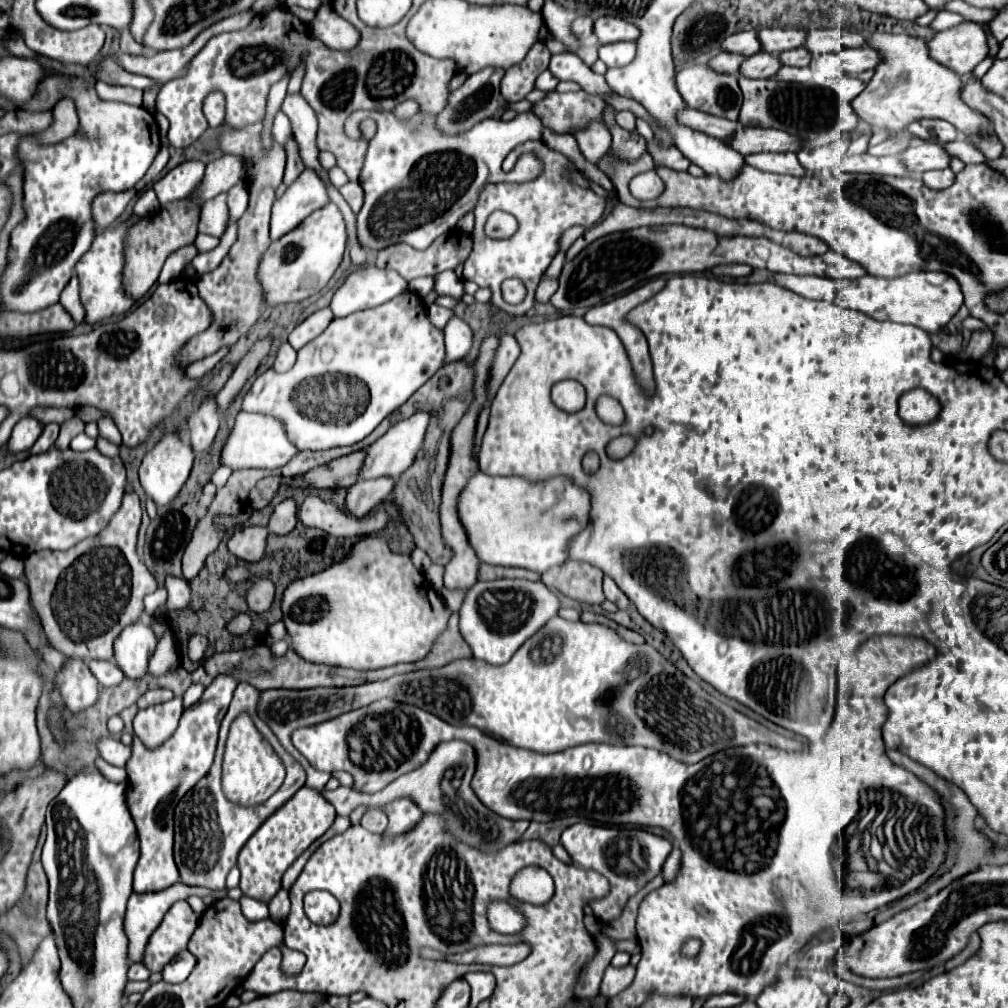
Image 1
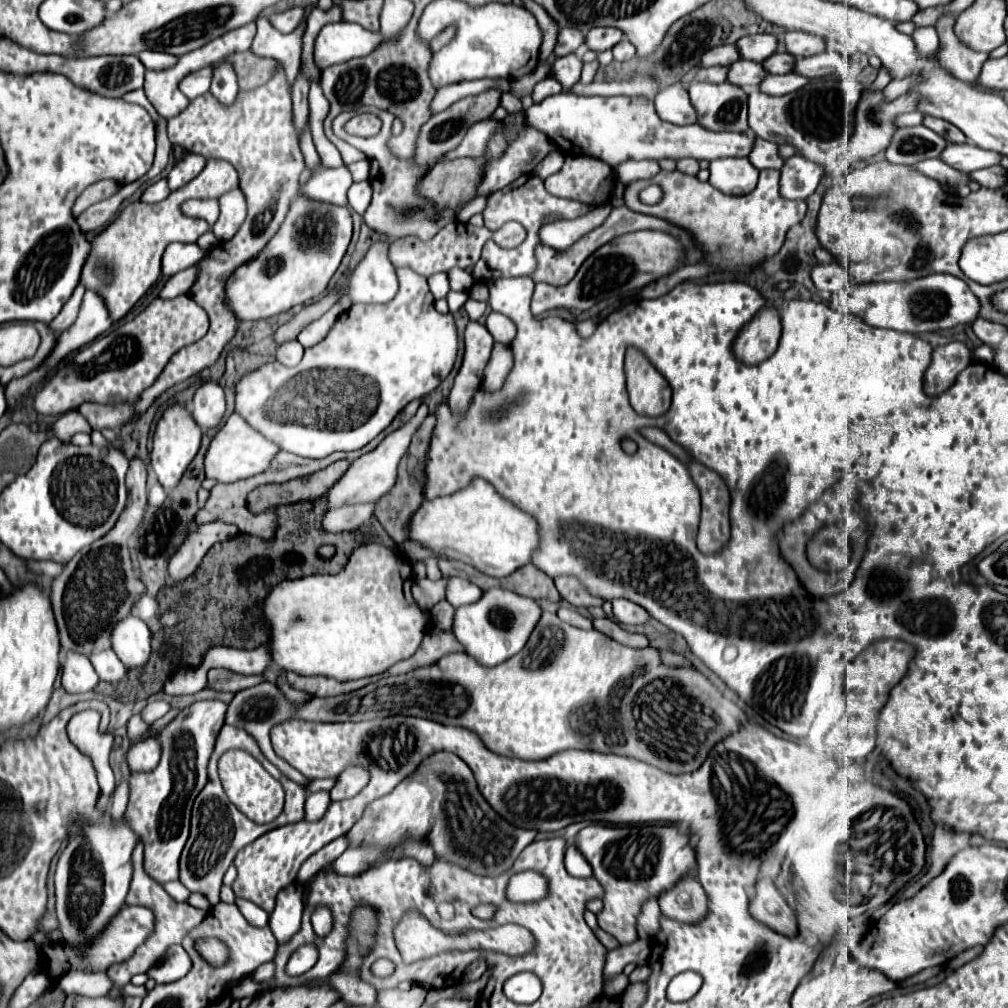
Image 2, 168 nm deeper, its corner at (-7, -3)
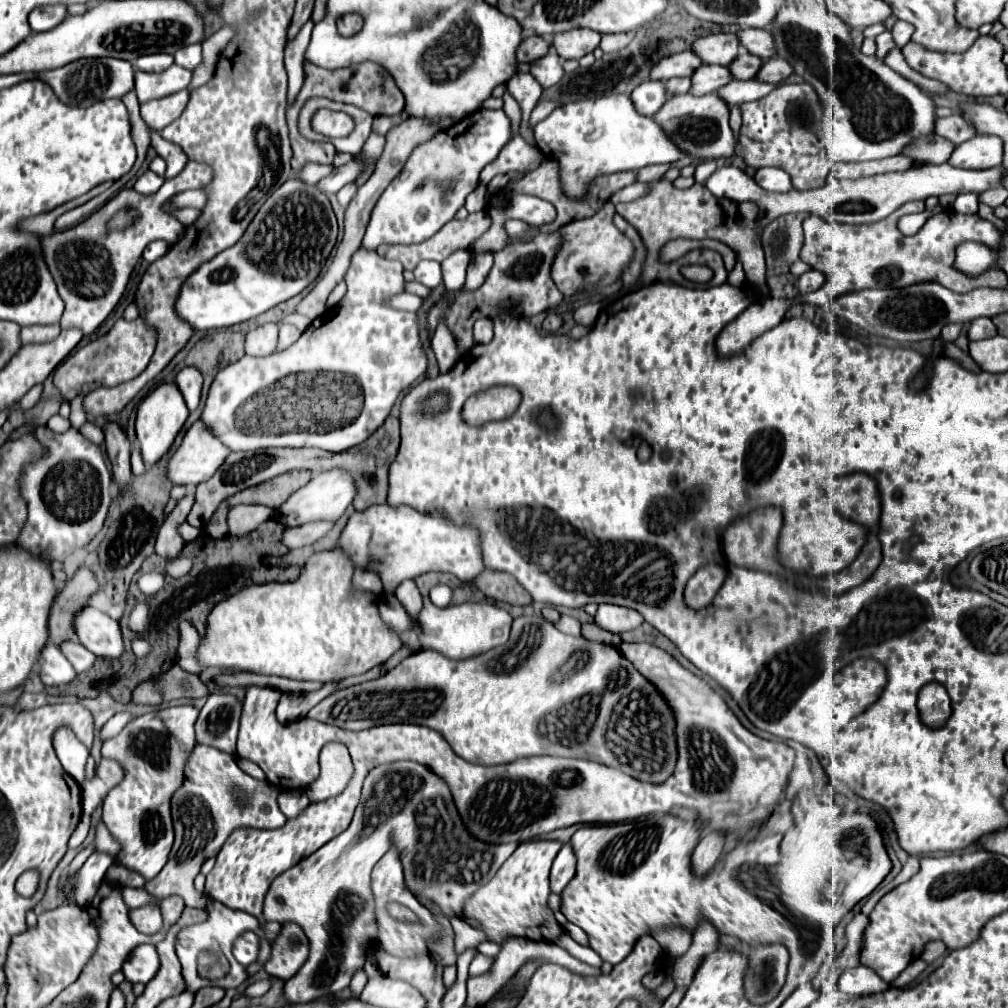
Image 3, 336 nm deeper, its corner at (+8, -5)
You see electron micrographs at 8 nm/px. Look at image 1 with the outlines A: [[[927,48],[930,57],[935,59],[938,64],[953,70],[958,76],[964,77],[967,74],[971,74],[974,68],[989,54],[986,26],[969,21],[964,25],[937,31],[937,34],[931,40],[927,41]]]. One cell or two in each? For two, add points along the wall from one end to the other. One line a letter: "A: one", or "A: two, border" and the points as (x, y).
A: one

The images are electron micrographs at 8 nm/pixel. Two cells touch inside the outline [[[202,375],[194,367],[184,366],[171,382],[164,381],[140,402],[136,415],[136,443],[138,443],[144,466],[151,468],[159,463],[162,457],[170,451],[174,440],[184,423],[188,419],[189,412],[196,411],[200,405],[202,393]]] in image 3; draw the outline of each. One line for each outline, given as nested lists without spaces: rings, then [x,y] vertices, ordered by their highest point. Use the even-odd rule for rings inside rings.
[[[184,366],[173,381],[178,386],[181,397],[188,406],[189,412],[196,411],[200,405],[202,393],[202,375],[194,367]]]
[[[172,380],[164,381],[140,402],[137,407],[136,415],[136,443],[138,443],[141,457],[144,460],[144,466],[151,468],[155,463],[159,463],[162,457],[170,451],[174,440],[189,416],[189,409],[184,398],[178,390],[178,386]]]

